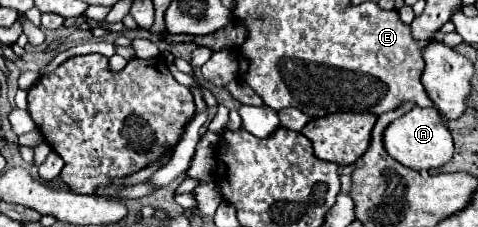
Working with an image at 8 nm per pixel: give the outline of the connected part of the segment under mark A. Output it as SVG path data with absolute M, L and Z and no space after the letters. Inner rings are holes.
M413 107L407 115L393 121L385 129L385 141L383 143L385 143L387 153L393 159L397 159L401 165L405 165L409 169L415 169L415 171L443 167L453 157L451 133L449 133L443 117L439 115L439 111L435 107L427 107L427 109Z

